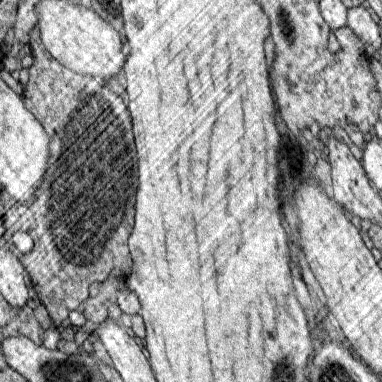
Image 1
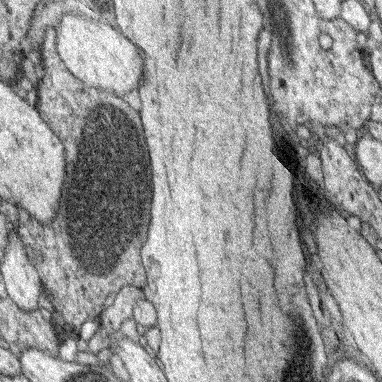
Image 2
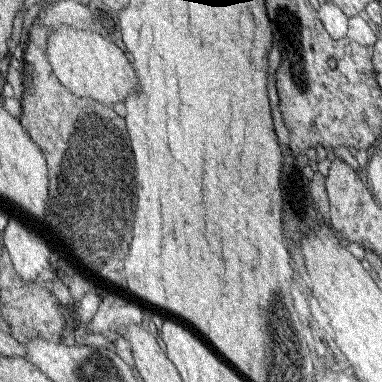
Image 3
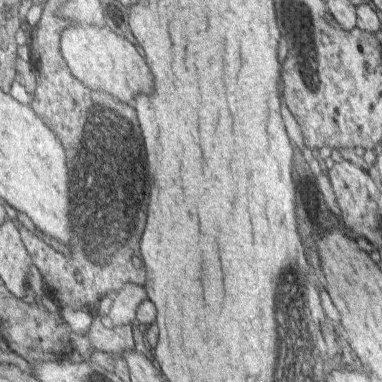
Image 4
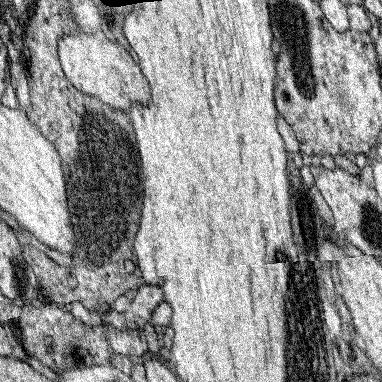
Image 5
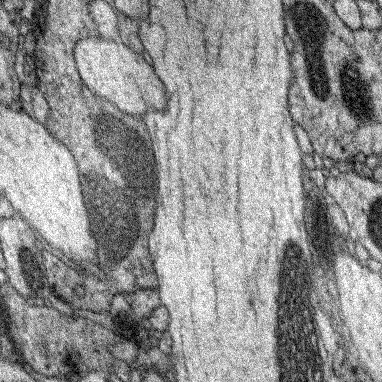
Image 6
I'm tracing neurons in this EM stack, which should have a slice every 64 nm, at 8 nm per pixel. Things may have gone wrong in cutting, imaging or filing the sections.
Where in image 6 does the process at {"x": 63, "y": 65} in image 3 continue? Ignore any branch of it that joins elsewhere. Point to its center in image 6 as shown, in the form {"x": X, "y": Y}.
{"x": 112, "y": 71}

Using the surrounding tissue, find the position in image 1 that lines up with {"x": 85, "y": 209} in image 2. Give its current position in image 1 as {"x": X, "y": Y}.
{"x": 74, "y": 201}

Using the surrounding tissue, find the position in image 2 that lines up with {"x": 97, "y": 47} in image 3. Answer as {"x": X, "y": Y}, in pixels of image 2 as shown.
{"x": 114, "y": 44}

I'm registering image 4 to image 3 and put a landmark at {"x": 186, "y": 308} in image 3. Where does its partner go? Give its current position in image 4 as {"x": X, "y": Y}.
{"x": 196, "y": 292}

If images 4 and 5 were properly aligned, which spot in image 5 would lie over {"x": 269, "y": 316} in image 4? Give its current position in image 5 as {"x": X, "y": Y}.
{"x": 279, "y": 314}

